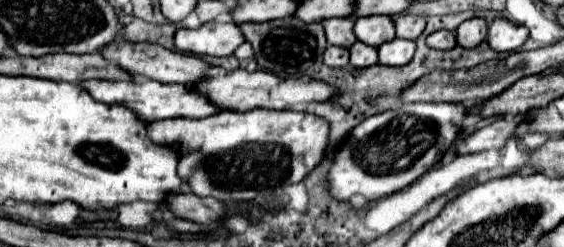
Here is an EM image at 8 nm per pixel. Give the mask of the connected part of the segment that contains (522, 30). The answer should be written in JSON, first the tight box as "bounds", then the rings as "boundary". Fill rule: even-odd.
{"bounds":[487,17,529,53],"boundary":[[[497,17],[491,25],[489,25],[489,33],[487,33],[487,45],[501,53],[501,51],[515,51],[519,49],[525,39],[527,39],[529,31],[523,25],[515,25],[503,17]]]}

